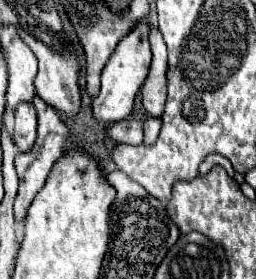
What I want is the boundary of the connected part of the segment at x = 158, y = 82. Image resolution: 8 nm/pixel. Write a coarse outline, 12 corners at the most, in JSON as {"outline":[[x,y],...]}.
{"outline":[[159,30],[149,32],[153,62],[143,86],[151,118],[167,100],[167,50]]}

